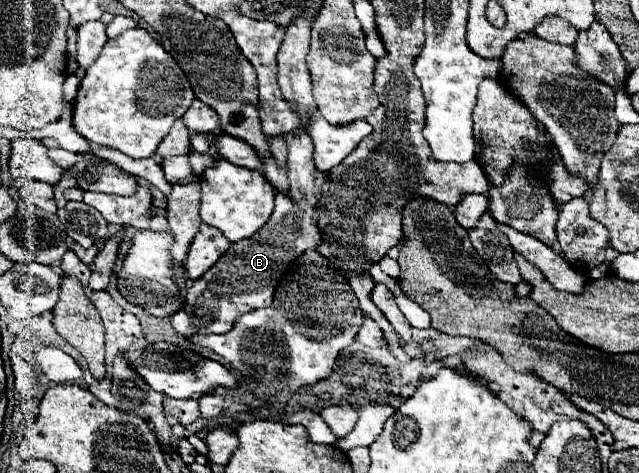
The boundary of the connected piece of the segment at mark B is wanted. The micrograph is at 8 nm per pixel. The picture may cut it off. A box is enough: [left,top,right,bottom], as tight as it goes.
[171,130,321,336]

